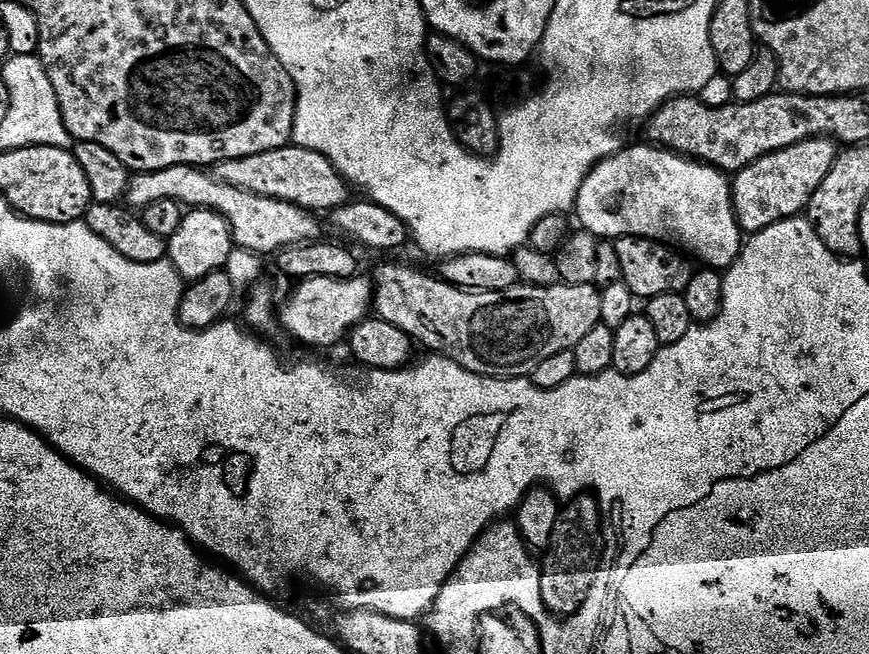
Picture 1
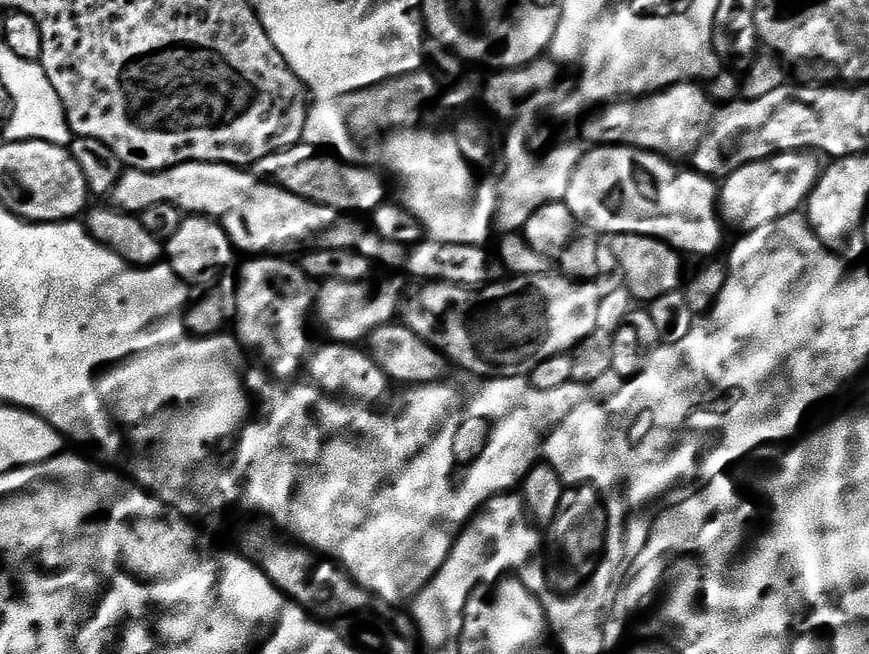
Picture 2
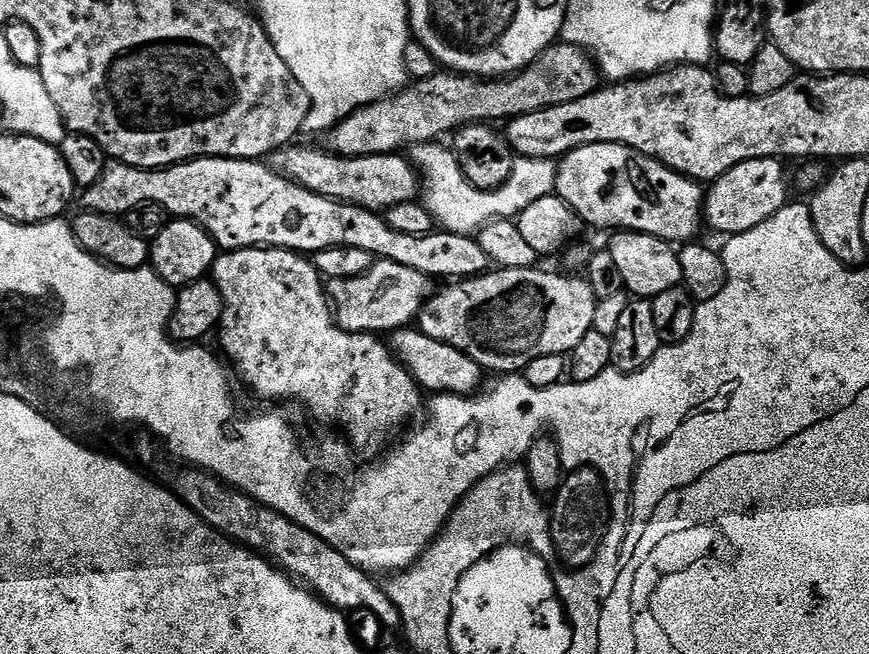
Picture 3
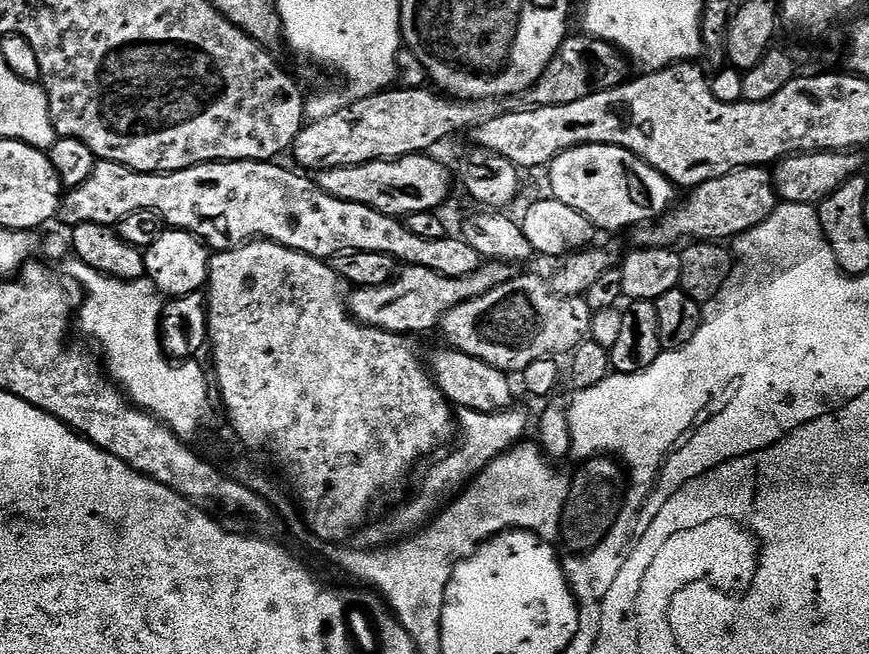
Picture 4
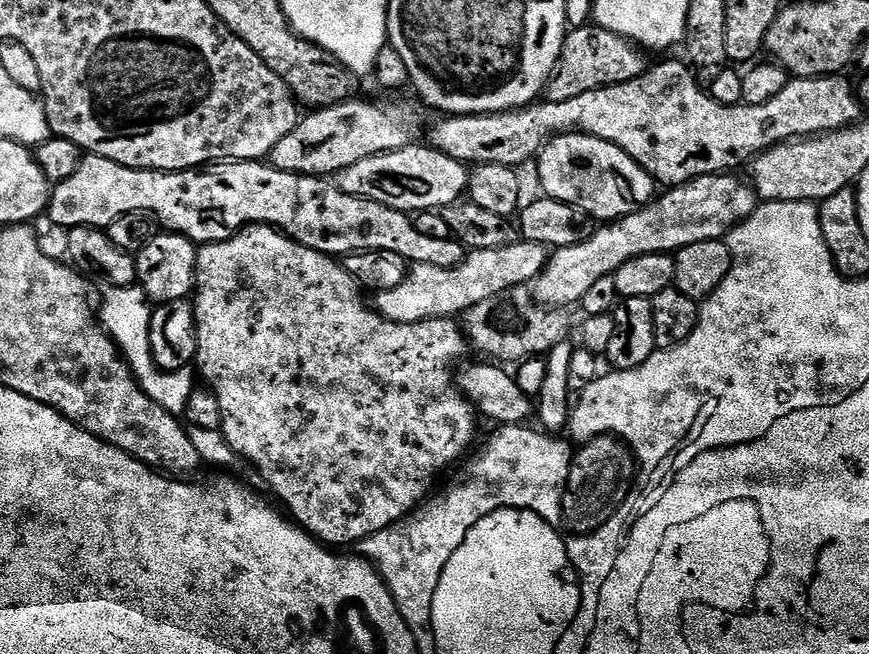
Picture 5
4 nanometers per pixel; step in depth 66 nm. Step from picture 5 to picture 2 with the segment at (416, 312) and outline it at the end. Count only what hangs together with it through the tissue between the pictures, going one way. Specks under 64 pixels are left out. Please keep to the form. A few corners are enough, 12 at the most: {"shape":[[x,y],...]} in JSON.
{"shape":[[325,280],[314,316],[337,344],[393,323],[396,280]]}

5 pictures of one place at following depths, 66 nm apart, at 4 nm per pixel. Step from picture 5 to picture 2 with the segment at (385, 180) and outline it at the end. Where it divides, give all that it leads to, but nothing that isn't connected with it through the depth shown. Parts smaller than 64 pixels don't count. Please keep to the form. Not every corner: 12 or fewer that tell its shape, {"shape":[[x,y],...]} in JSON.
{"shape":[[303,142],[266,154],[254,172],[341,214],[386,200],[375,167]]}

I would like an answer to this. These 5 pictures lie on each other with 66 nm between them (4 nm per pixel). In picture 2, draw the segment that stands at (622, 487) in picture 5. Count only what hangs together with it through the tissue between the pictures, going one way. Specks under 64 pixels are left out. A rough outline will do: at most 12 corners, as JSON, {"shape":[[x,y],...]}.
{"shape":[[572,486],[546,528],[547,583],[575,593],[610,536],[604,497]]}

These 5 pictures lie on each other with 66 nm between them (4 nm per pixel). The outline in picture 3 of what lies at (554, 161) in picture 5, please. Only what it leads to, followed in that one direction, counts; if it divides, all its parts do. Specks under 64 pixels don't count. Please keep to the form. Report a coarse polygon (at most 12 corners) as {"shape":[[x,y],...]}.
{"shape":[[621,144],[559,161],[585,225],[692,242],[704,192]]}

